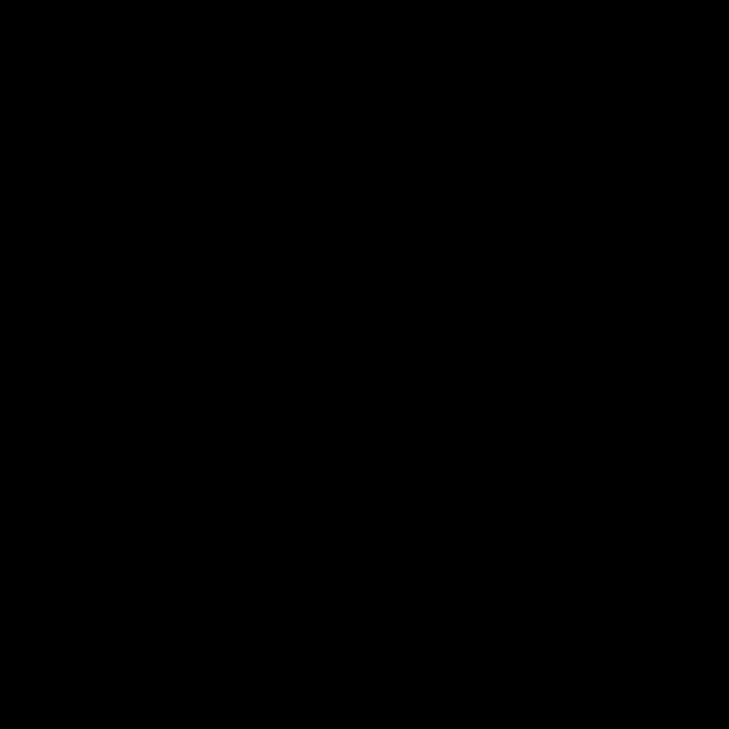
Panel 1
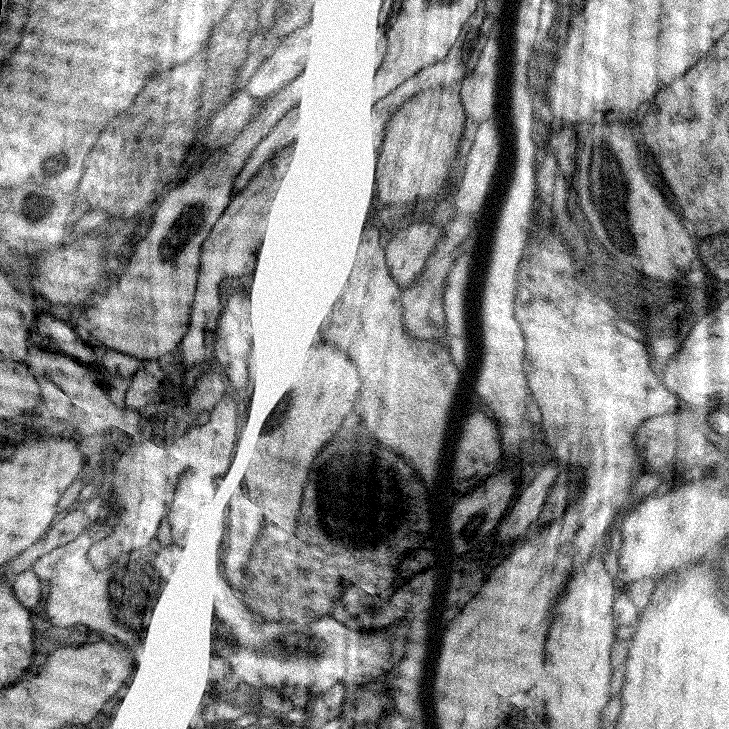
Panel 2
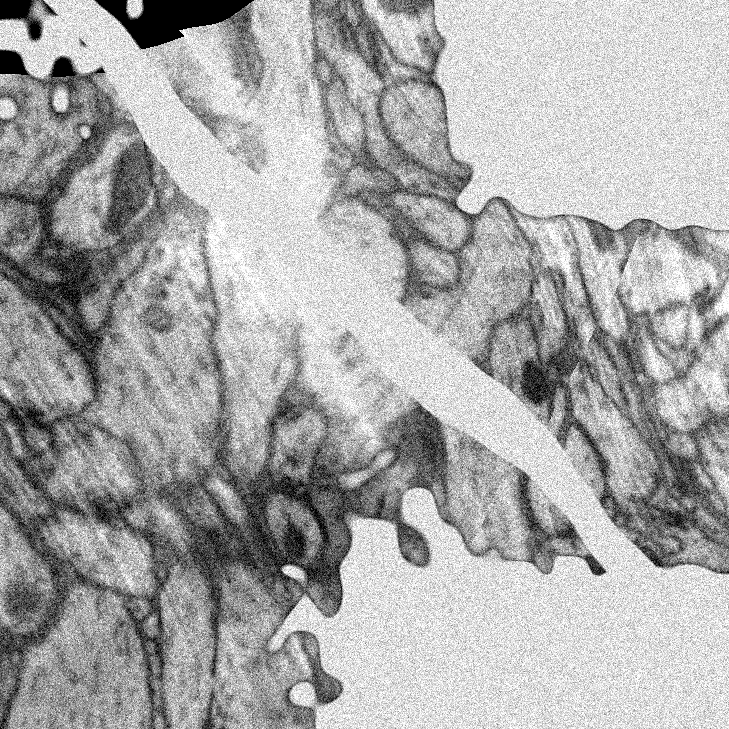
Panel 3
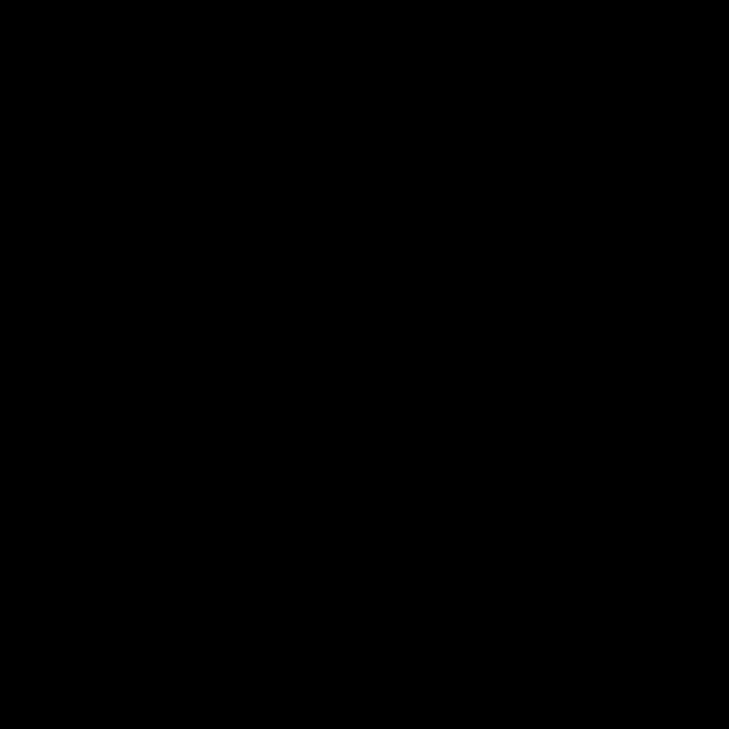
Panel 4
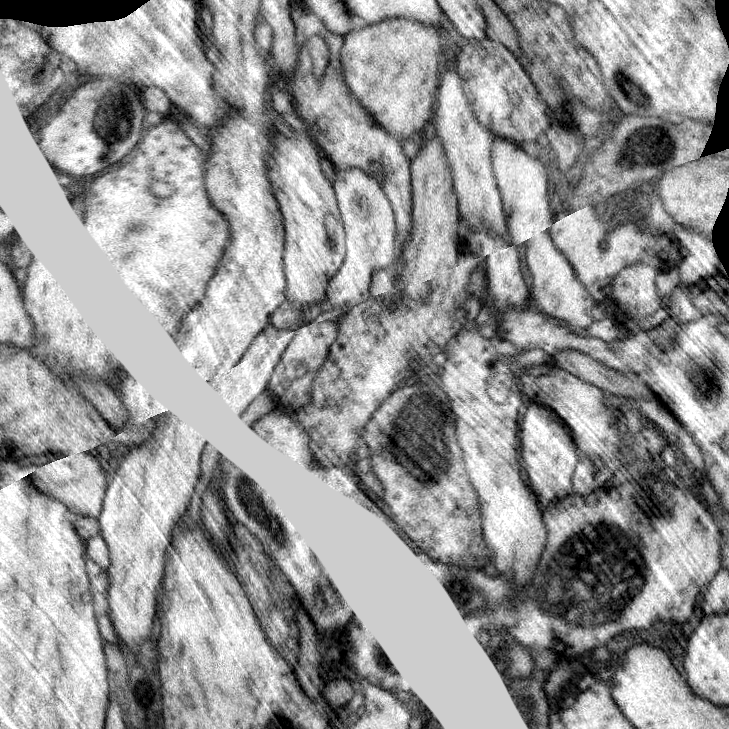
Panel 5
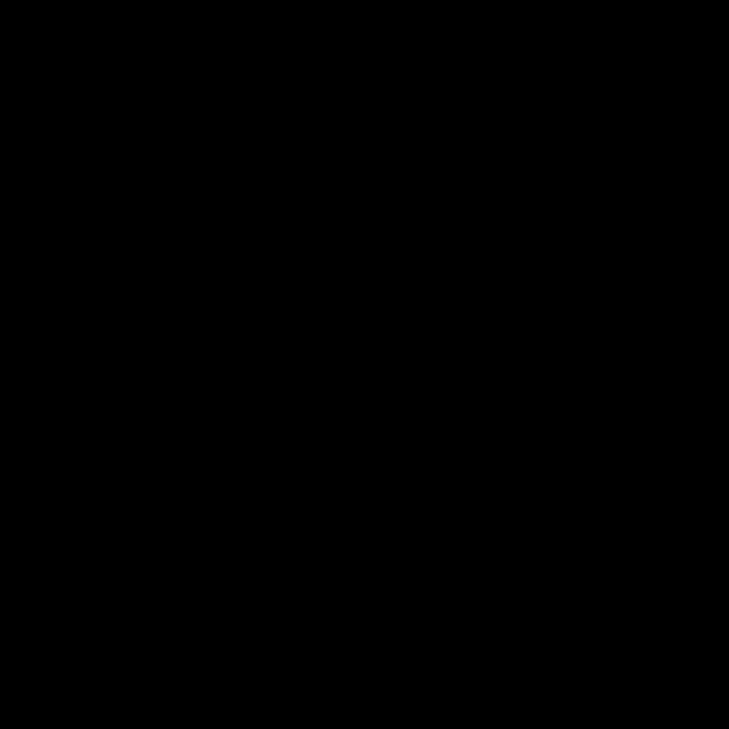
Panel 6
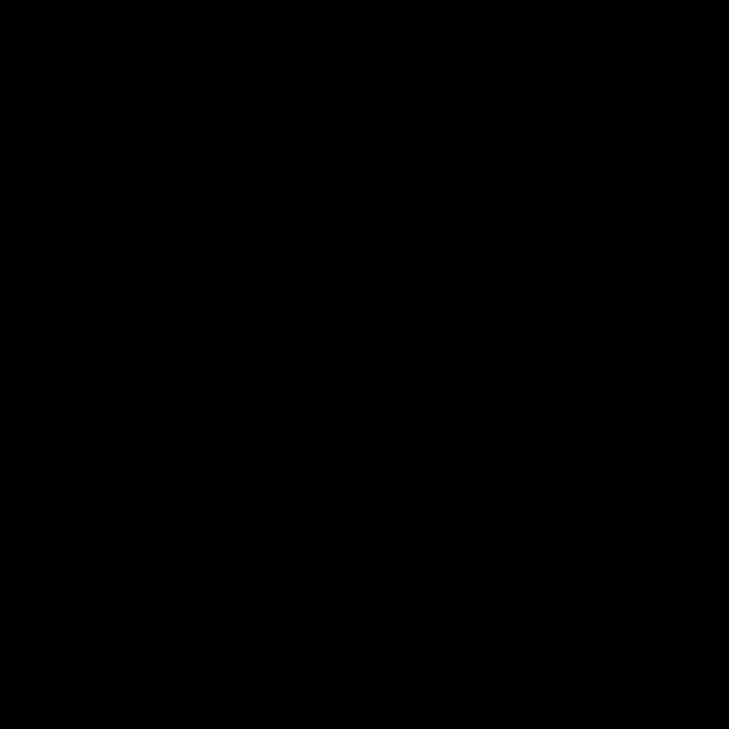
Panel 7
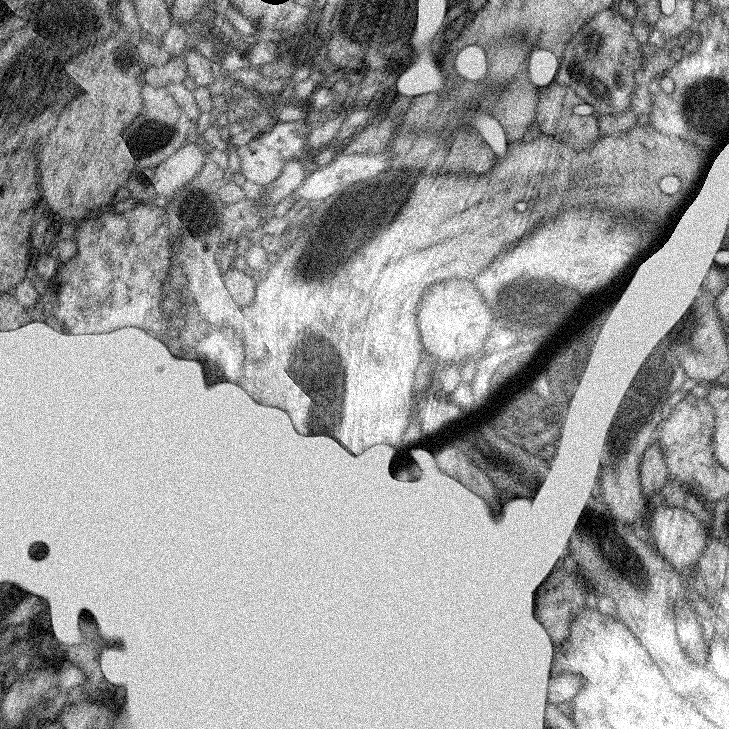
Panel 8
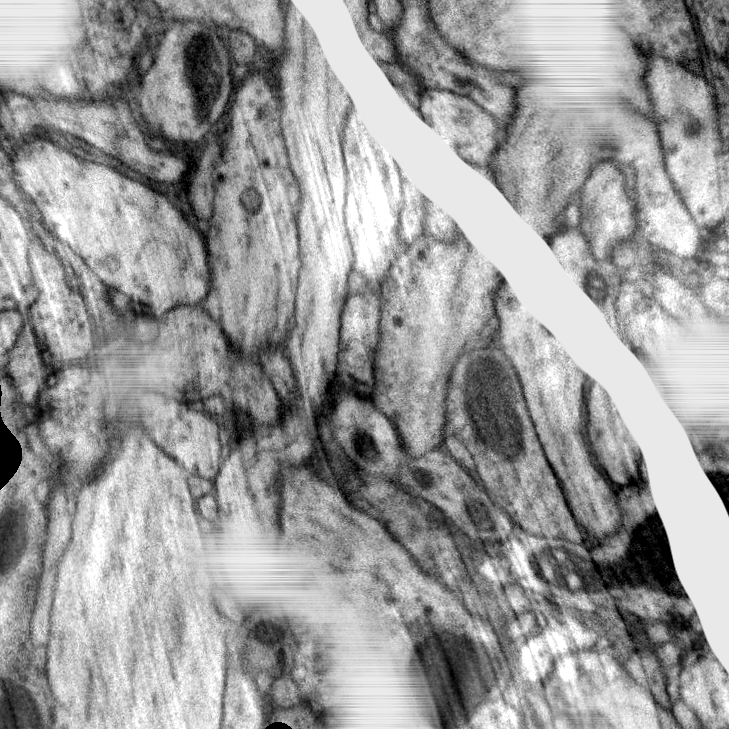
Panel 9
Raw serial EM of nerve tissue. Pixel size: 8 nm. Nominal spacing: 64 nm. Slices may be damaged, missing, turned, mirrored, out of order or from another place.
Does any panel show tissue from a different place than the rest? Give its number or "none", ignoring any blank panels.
8

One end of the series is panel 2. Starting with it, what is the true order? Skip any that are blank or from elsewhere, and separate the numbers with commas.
2, 3, 9, 5

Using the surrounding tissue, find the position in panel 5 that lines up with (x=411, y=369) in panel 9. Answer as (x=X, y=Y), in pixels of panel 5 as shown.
(x=341, y=392)

